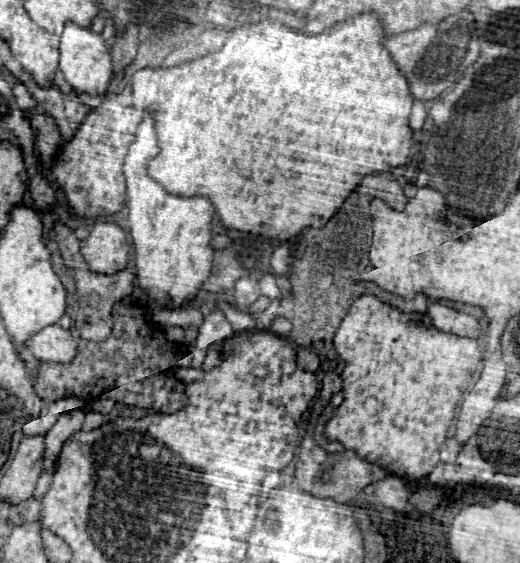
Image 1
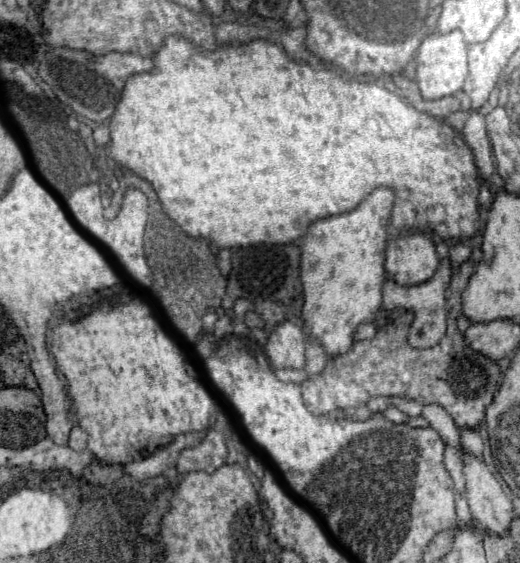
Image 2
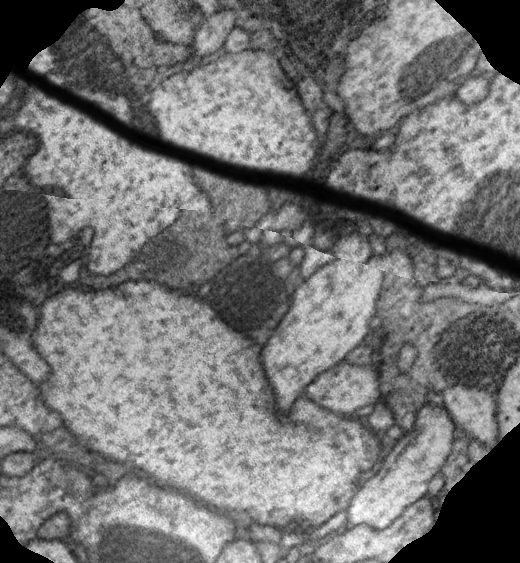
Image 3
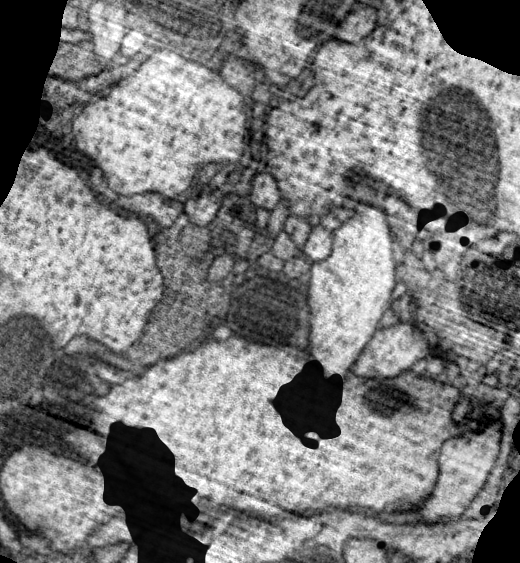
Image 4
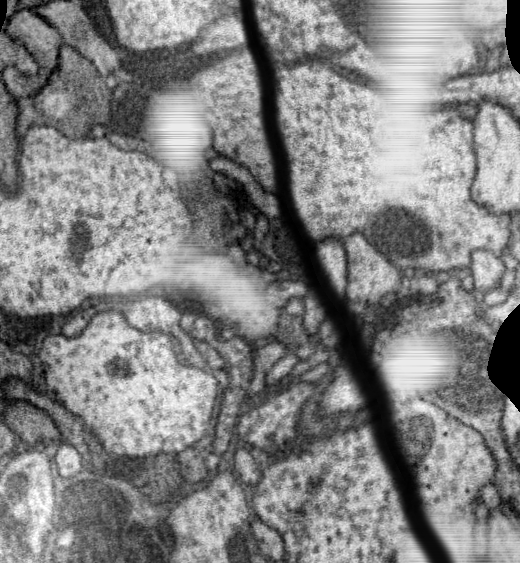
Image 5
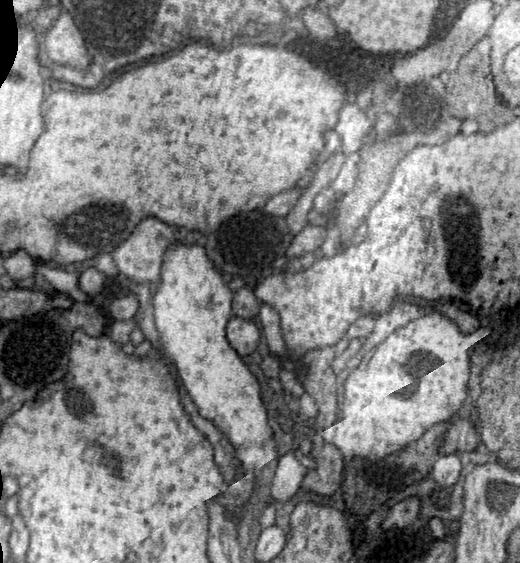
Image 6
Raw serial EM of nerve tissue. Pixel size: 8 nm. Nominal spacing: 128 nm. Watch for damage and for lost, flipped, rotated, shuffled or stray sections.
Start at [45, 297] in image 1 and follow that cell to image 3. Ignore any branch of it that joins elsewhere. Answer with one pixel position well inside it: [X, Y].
[403, 480]

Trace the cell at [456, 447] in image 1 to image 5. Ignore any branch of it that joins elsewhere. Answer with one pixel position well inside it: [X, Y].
[68, 459]

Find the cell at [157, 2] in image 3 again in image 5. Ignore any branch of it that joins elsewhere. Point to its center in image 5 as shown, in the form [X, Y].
[34, 426]

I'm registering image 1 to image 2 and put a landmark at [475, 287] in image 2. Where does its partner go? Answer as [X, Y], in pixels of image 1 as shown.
[50, 278]

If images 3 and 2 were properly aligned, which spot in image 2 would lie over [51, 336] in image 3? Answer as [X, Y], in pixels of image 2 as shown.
[148, 102]

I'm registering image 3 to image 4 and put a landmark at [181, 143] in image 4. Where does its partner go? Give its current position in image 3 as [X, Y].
[244, 151]

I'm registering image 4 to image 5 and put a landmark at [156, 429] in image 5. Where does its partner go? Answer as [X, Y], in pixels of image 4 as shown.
[200, 97]

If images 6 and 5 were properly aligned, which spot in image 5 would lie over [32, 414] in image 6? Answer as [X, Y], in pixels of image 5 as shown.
[470, 430]

